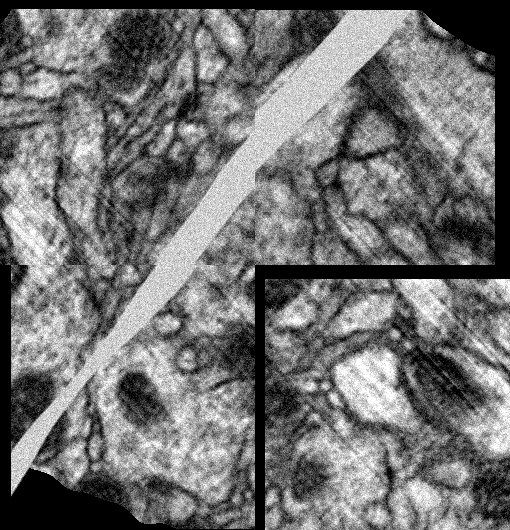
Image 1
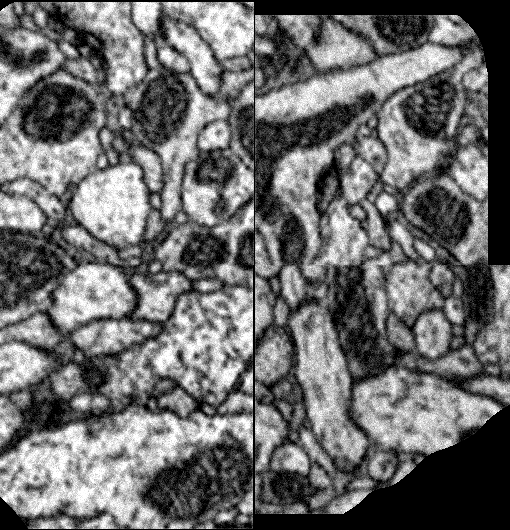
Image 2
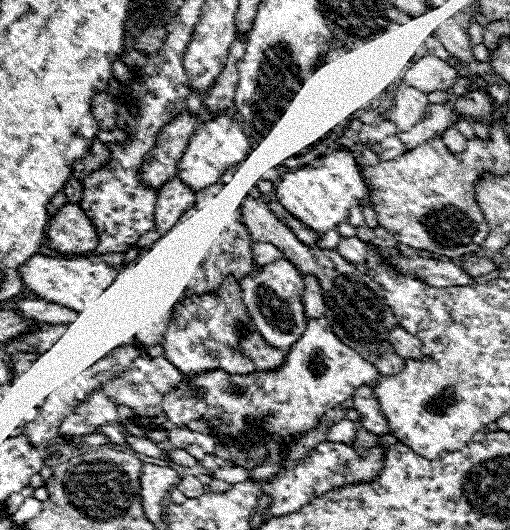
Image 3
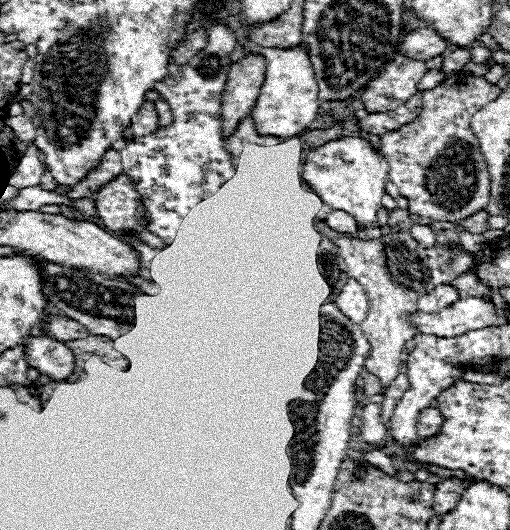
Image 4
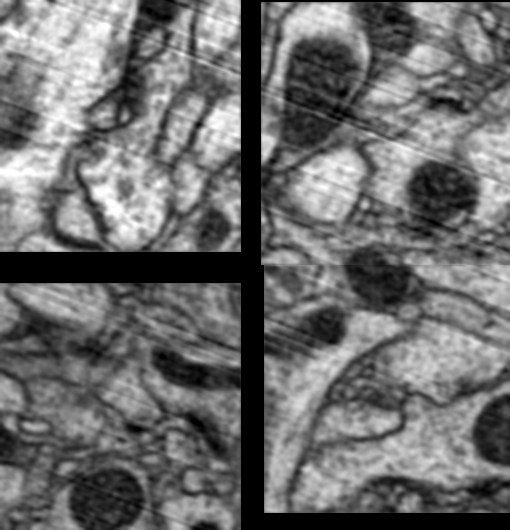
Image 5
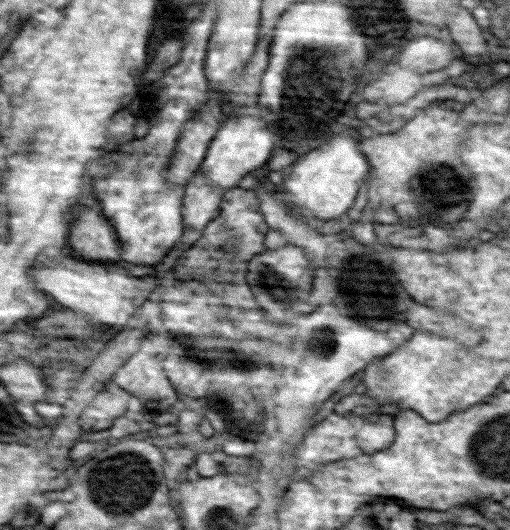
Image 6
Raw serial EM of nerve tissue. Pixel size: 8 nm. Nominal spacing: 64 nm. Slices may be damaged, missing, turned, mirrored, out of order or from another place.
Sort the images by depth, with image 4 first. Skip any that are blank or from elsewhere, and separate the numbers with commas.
4, 2, 5, 6, 3, 1

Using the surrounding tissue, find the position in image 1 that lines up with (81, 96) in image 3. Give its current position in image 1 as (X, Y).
(487, 191)

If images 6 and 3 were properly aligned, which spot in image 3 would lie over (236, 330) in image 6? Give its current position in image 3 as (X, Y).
(234, 357)

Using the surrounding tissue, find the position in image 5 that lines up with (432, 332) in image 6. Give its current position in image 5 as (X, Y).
(441, 314)

